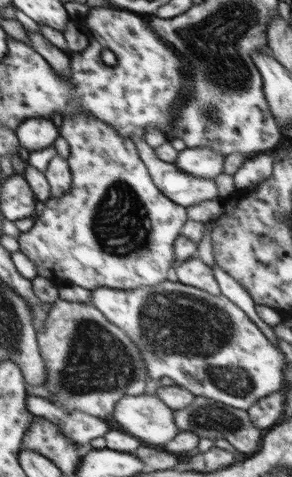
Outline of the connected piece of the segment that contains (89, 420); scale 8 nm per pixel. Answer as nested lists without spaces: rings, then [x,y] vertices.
[[[29,395],[26,406],[32,414],[55,424],[69,441],[77,445],[88,447],[90,441],[104,437],[111,429],[106,419],[93,417],[79,410],[67,411],[41,396]]]

